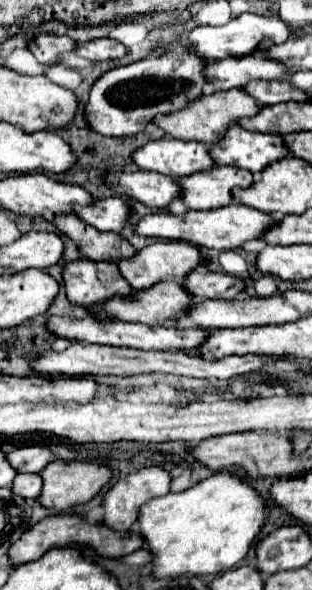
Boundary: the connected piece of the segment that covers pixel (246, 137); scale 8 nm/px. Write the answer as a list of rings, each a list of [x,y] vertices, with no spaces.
[[[233,123],[221,141],[209,145],[209,155],[215,165],[233,165],[259,173],[269,163],[279,161],[289,153],[279,135],[253,133]]]

